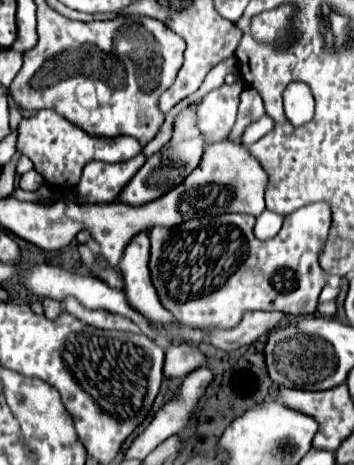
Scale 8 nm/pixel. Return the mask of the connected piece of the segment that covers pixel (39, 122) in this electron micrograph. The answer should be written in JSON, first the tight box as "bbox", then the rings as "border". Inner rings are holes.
{"bbox":[18,110,142,192],"border":[[[40,110],[22,118],[18,126],[18,150],[34,162],[34,168],[44,176],[50,186],[60,188],[62,192],[72,190],[82,176],[82,168],[92,162],[124,162],[142,152],[142,146],[136,138],[116,136],[116,138],[96,138],[68,122],[64,116],[54,110]]]}

